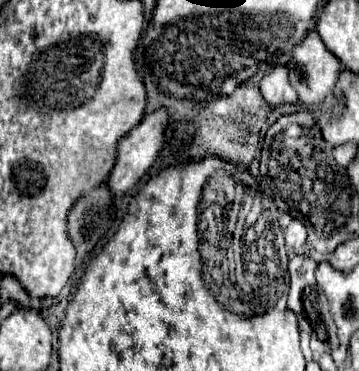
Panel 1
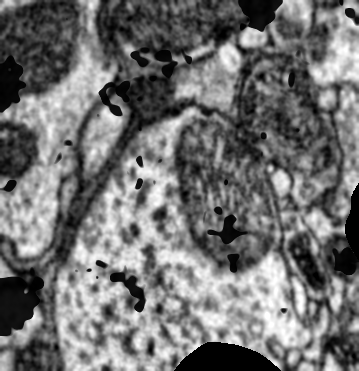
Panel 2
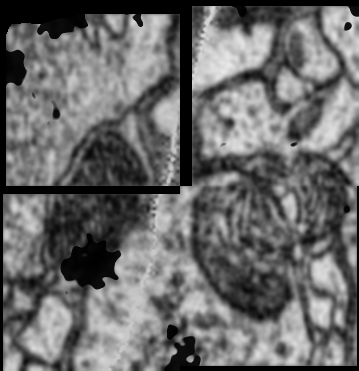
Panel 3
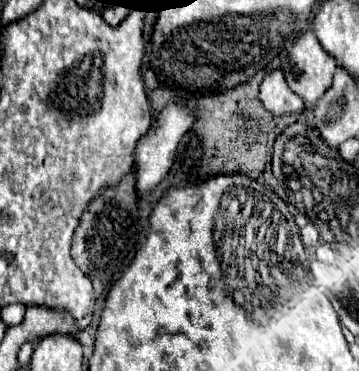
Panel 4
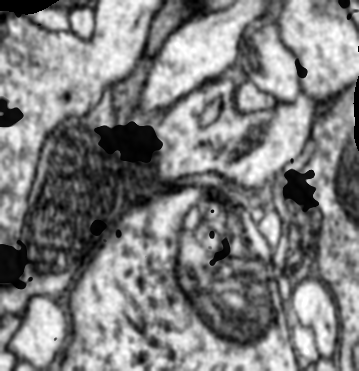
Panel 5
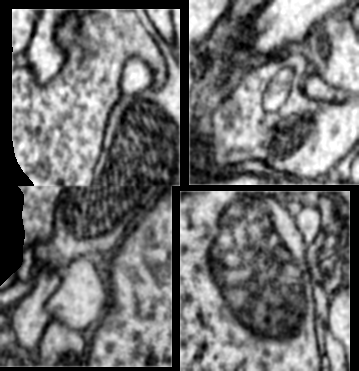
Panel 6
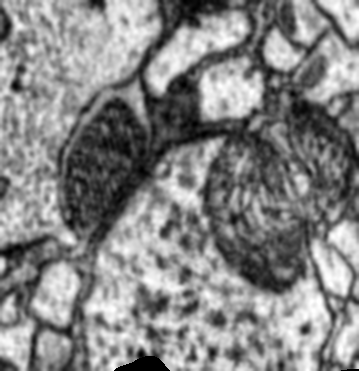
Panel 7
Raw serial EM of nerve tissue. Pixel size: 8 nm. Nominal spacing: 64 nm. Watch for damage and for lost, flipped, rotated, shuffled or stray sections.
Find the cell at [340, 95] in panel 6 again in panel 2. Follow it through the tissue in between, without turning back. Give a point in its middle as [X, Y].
[255, 35]

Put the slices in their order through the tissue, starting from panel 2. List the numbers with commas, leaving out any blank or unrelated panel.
2, 1, 4, 7, 3, 5, 6

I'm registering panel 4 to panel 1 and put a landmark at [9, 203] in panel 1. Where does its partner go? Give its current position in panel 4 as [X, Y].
[25, 234]

